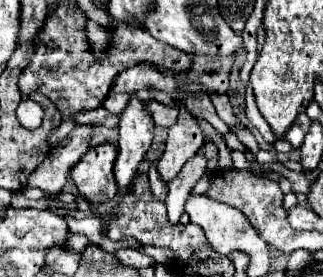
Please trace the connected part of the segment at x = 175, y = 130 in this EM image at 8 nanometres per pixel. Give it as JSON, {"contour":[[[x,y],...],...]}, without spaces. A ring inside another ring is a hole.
{"contour":[[[183,105],[179,107],[179,111],[179,121],[169,129],[165,153],[157,163],[157,173],[163,183],[171,183],[177,177],[183,163],[191,159],[203,145],[203,133],[197,127],[195,119],[187,113]]]}

